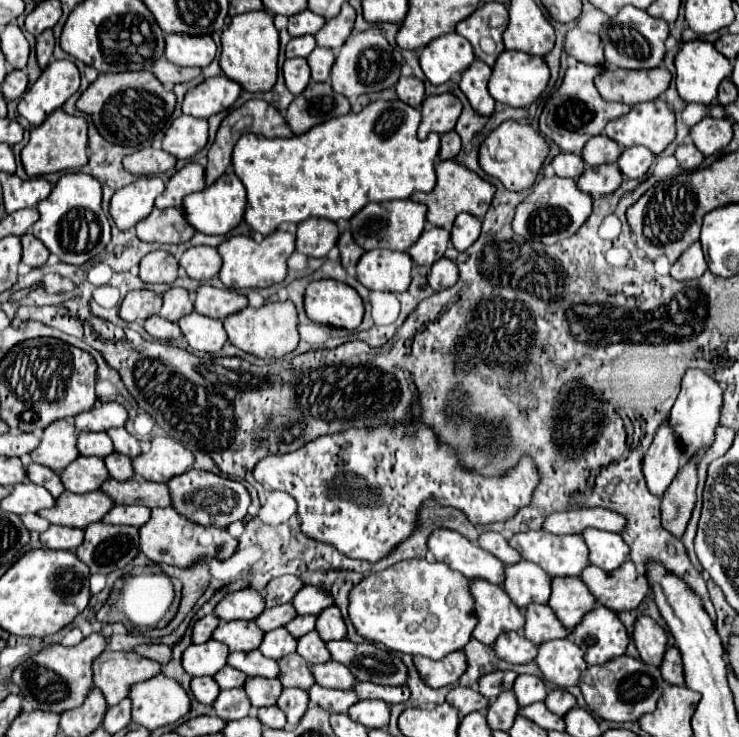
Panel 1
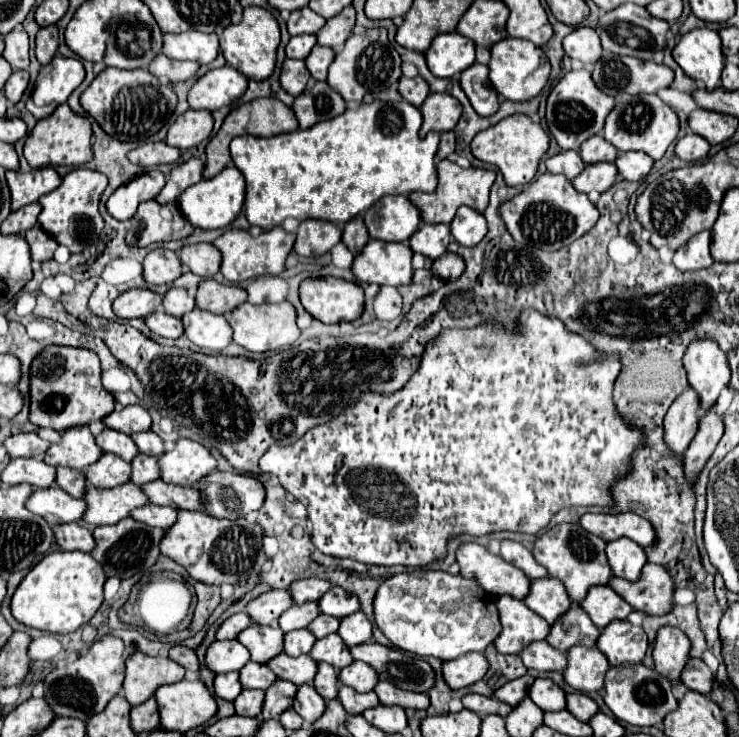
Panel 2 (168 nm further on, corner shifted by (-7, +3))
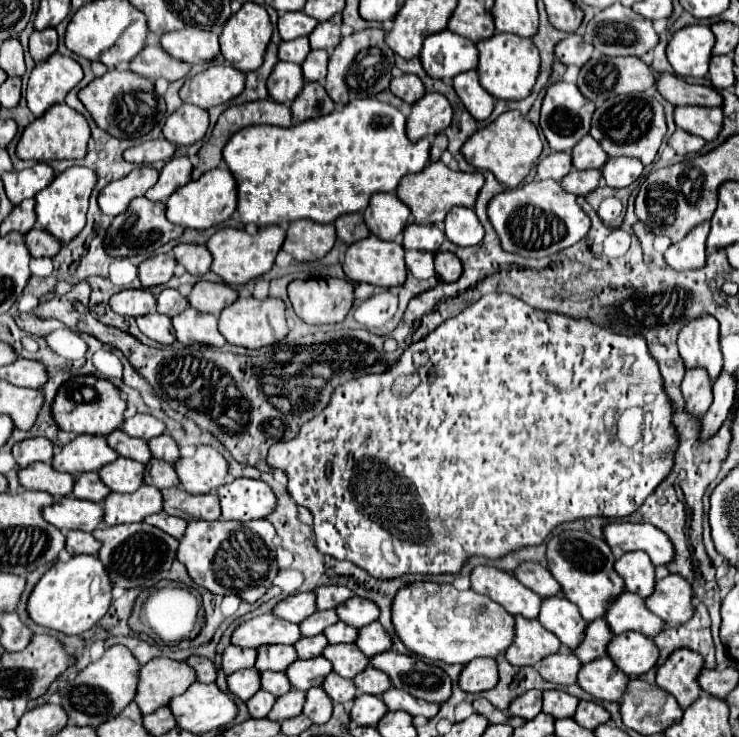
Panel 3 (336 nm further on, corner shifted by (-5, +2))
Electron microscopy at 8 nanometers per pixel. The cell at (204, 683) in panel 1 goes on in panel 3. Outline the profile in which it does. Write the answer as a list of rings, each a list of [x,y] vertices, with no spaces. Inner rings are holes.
[[[258,669],[236,671],[236,673],[228,675],[226,683],[228,683],[228,691],[234,697],[238,697],[242,701],[248,701],[260,689],[260,671]]]

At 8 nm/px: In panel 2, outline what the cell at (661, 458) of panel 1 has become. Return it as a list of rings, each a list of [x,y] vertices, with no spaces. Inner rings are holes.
[[[686,388],[670,406],[664,418],[666,444],[674,454],[684,454],[692,442],[700,420],[700,396]]]

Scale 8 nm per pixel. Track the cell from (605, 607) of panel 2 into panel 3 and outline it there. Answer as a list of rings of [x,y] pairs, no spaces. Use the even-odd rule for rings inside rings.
[[[628,591],[616,597],[616,605],[612,605],[608,613],[604,613],[604,619],[610,625],[614,635],[620,635],[626,631],[638,631],[646,637],[654,637],[664,629],[664,621],[646,609],[644,599]]]

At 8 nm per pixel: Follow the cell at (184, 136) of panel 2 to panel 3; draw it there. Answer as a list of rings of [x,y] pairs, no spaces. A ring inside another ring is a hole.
[[[182,105],[166,119],[164,137],[174,145],[192,145],[206,135],[208,125],[208,111],[194,105]]]

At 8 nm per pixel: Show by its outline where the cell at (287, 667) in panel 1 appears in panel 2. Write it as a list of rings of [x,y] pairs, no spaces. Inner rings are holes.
[[[320,664],[318,676],[314,678],[312,684],[318,690],[318,694],[324,696],[324,700],[334,700],[338,696],[338,686],[340,686],[338,670],[332,668],[330,664]]]

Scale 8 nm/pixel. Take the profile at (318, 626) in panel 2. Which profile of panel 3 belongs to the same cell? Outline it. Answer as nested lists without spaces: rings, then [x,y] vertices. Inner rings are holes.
[[[338,621],[336,625],[330,625],[328,629],[324,629],[324,635],[328,637],[328,643],[354,643],[358,629],[344,625],[342,621]]]

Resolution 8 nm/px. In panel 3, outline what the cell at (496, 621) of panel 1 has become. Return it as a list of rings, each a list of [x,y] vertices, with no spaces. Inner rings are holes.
[[[514,617],[516,637],[506,649],[506,659],[516,665],[536,665],[542,657],[556,653],[560,641],[554,633],[546,631],[538,621],[524,621],[524,617]]]

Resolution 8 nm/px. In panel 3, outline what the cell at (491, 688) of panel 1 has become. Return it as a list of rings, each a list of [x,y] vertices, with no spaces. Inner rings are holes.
[[[538,689],[526,691],[524,695],[516,697],[508,707],[510,715],[520,715],[526,721],[536,717],[540,711],[542,711],[542,691],[538,691]]]

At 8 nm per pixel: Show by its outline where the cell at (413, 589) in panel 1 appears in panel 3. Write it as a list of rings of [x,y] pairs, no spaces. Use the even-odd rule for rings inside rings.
[[[414,581],[404,585],[392,601],[392,625],[400,641],[418,657],[466,665],[476,657],[504,653],[514,637],[512,615],[474,589],[458,591],[452,583]]]

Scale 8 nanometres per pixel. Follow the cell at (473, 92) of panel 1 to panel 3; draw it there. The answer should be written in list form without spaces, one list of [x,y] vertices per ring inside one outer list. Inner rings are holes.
[[[474,69],[456,75],[454,89],[472,117],[476,117],[480,121],[490,117],[490,113],[494,109],[494,97],[482,89],[482,85],[478,81],[478,73]]]

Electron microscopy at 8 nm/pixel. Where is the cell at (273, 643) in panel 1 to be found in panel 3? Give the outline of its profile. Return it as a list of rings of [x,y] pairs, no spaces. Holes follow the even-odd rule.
[[[316,635],[316,637],[302,637],[300,641],[296,641],[294,649],[298,653],[298,659],[310,659],[310,657],[318,657],[322,655],[322,649],[328,645],[324,635]]]

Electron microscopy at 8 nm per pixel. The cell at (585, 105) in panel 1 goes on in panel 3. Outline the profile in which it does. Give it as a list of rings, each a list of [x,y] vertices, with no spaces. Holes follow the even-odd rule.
[[[558,81],[548,87],[544,103],[542,103],[542,115],[540,115],[540,127],[548,139],[550,149],[554,151],[570,151],[584,135],[590,131],[592,113],[596,111],[596,103],[588,101],[576,83]],[[554,121],[554,123],[552,123]]]

